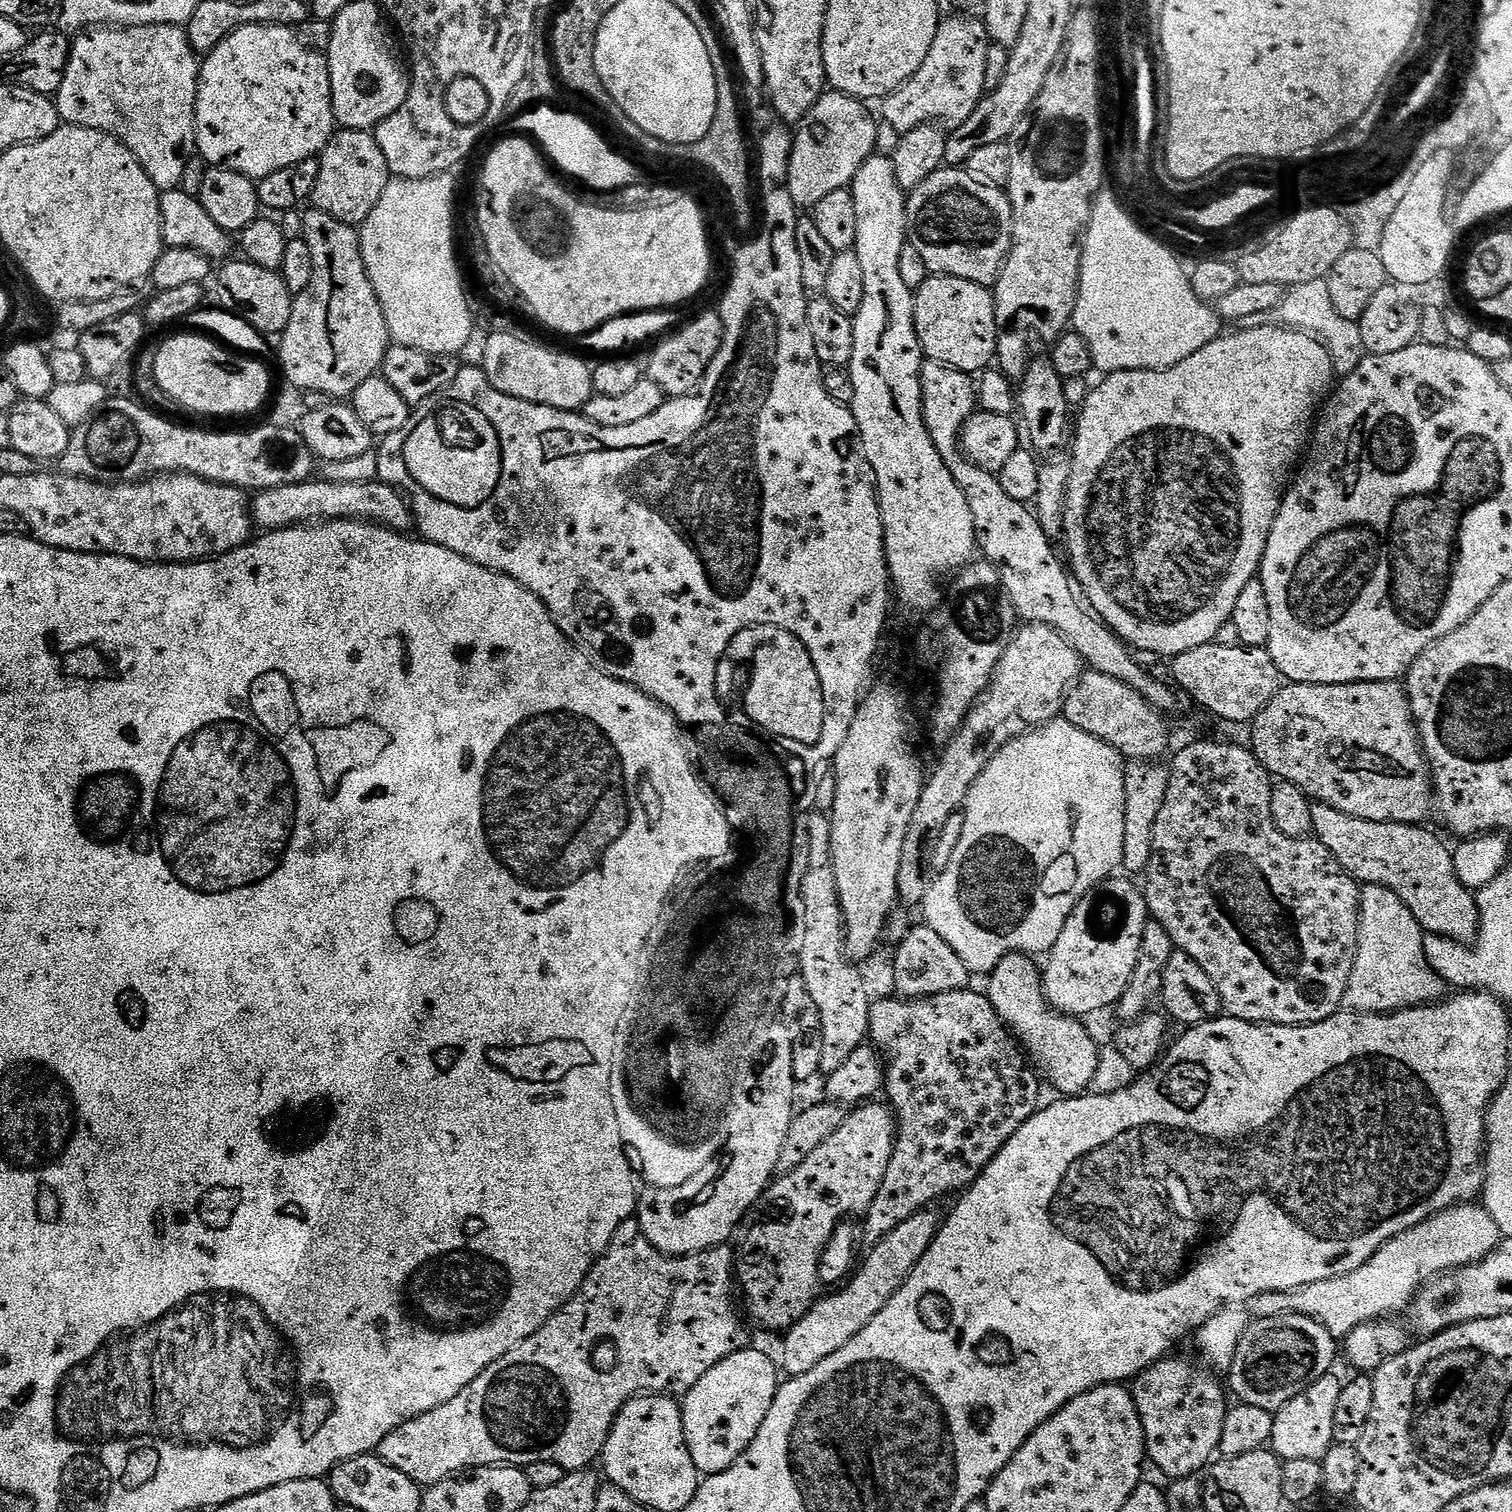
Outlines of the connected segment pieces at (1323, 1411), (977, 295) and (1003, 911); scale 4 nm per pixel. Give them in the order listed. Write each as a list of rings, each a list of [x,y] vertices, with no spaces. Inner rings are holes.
[[[1329,1374],[1318,1378],[1318,1382],[1314,1382],[1306,1391],[1298,1394],[1298,1398],[1282,1406],[1274,1416],[1271,1451],[1292,1460],[1306,1458],[1323,1461],[1324,1455],[1330,1451],[1336,1439],[1334,1410],[1338,1410],[1338,1394],[1341,1387],[1342,1380],[1339,1380],[1336,1374]]]
[[[935,274],[927,278],[929,280],[914,292],[914,318],[921,353],[929,361],[958,372],[983,373],[996,354],[995,295],[985,285],[962,278]]]
[[[1057,718],[1052,723],[1045,724],[1043,728],[1037,728],[1024,736],[1019,736],[1016,740],[1011,740],[988,763],[983,774],[973,782],[962,809],[964,825],[961,826],[960,837],[952,848],[952,857],[944,868],[944,877],[940,880],[941,888],[931,893],[930,904],[925,905],[922,910],[924,911],[923,923],[932,928],[934,934],[938,934],[938,938],[942,938],[946,946],[950,946],[950,950],[954,950],[954,954],[968,967],[969,973],[991,974],[1003,962],[1005,956],[1027,954],[1029,957],[1036,958],[1039,957],[1039,952],[1051,953],[1066,922],[1072,917],[1077,906],[1088,896],[1093,895],[1115,873],[1112,872],[1115,868],[1119,869],[1123,865],[1124,839],[1126,838],[1126,790],[1130,783],[1129,777],[1127,775],[1124,777],[1124,767],[1126,767],[1124,757],[1115,752],[1110,745],[1078,730],[1078,726],[1074,726],[1070,721]]]

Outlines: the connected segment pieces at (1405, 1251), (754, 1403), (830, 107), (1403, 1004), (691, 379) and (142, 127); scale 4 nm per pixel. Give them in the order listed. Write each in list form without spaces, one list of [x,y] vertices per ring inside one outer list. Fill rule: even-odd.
[[[1469,1202],[1455,1208],[1449,1208],[1446,1212],[1439,1212],[1423,1224],[1414,1226],[1401,1236],[1395,1236],[1388,1243],[1377,1250],[1373,1256],[1358,1270],[1350,1274],[1340,1276],[1336,1280],[1327,1280],[1310,1285],[1299,1293],[1299,1315],[1315,1318],[1331,1336],[1345,1338],[1351,1332],[1372,1321],[1391,1317],[1391,1312],[1402,1313],[1416,1297],[1416,1293],[1425,1287],[1433,1278],[1447,1273],[1449,1270],[1457,1270],[1465,1265],[1472,1265],[1476,1261],[1484,1260],[1501,1244],[1500,1227],[1490,1218],[1488,1209]]]
[[[736,1352],[709,1370],[690,1391],[683,1393],[684,1441],[688,1443],[688,1453],[694,1466],[705,1477],[717,1476],[732,1467],[758,1434],[770,1406],[776,1400],[776,1368],[778,1372],[777,1361],[775,1364],[764,1352]]]
[[[828,90],[808,111],[799,125],[800,133],[796,136],[796,146],[791,148],[788,161],[788,189],[797,209],[811,210],[818,202],[822,202],[822,198],[834,194],[834,190],[848,188],[860,167],[877,151],[876,120],[868,113],[868,108],[867,103],[855,100],[853,96],[843,96],[841,92]]]
[[[1372,886],[1360,897],[1360,941],[1356,951],[1356,965],[1350,974],[1348,989],[1344,995],[1344,1004],[1351,1011],[1365,1014],[1391,1014],[1402,1008],[1427,1006],[1439,1001],[1446,991],[1443,978],[1428,965],[1424,953],[1426,933],[1412,917],[1410,910],[1397,895],[1388,888]]]
[[[704,312],[682,328],[661,339],[651,349],[652,357],[646,360],[647,379],[656,383],[668,398],[687,396],[701,387],[702,381],[709,375],[708,367],[715,362],[720,348],[722,352],[722,341],[726,336],[725,321],[716,312]]]
[[[154,24],[148,28],[132,28],[123,30],[88,30],[78,35],[71,41],[68,54],[68,64],[65,66],[64,74],[61,78],[60,89],[55,92],[54,103],[61,121],[65,125],[78,128],[93,128],[99,132],[104,132],[108,136],[120,140],[138,160],[140,165],[146,170],[148,177],[155,182],[156,187],[161,190],[176,190],[181,187],[184,175],[188,172],[188,163],[192,156],[197,155],[196,150],[196,92],[200,89],[200,66],[198,52],[189,40],[189,33],[183,27],[171,24]]]

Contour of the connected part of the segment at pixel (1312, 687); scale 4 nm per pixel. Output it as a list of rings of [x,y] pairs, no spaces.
[[[1289,683],[1251,721],[1251,728],[1250,747],[1261,766],[1273,777],[1298,786],[1313,801],[1378,824],[1420,826],[1425,823],[1428,811],[1433,811],[1432,769],[1420,745],[1405,689],[1399,683]]]

